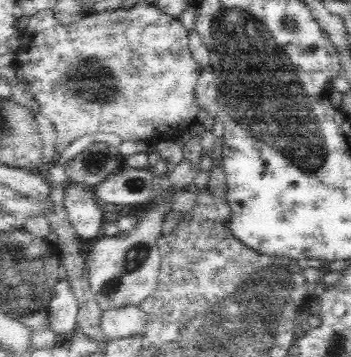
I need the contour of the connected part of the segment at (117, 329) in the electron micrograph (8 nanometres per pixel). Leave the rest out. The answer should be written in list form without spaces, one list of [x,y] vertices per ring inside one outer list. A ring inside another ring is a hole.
[[[127,306],[104,311],[101,314],[101,327],[106,339],[126,339],[126,337],[143,336],[147,318],[139,306]]]

